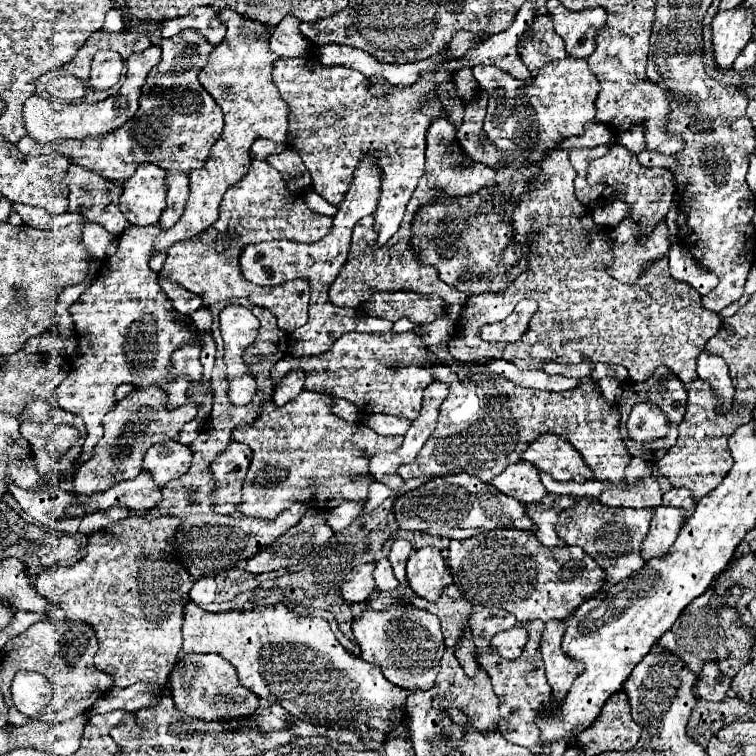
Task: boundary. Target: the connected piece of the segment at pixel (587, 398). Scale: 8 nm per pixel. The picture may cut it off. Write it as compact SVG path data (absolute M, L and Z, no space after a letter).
M434 365L430 369L434 373L436 381L446 381L446 385L450 387L450 395L448 399L442 403L440 409L440 419L438 419L438 427L434 429L434 433L430 435L430 439L426 441L426 447L422 447L420 455L408 463L398 467L398 475L402 479L412 479L412 477L438 477L438 475L450 475L450 473L468 473L478 477L480 481L490 481L492 477L496 477L498 473L502 473L508 465L518 463L522 459L522 453L526 451L526 447L538 439L544 433L554 433L554 435L562 435L566 437L574 449L582 455L582 459L586 461L586 465L592 469L594 479L596 481L608 481L610 487L602 491L600 501L608 507L658 507L662 503L662 493L658 487L656 477L648 475L648 477L640 477L634 485L626 483L624 477L624 469L628 467L632 455L628 453L624 439L620 435L620 411L618 405L612 401L606 401L602 397L602 391L598 387L598 383L586 379L580 379L582 385L574 391L562 391L562 393L548 393L548 391L538 391L538 389L524 389L524 387L516 387L514 383L490 375L486 377L486 365L474 365L474 369L468 373L466 381L460 381L454 367L446 367L446 365Z

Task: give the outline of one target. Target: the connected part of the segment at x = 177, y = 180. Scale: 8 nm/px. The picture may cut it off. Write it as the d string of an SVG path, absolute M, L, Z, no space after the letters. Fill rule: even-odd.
M166 171L168 175L168 207L160 217L160 227L162 229L170 229L178 223L178 219L184 213L184 205L188 201L188 177L182 173L174 173L174 171Z

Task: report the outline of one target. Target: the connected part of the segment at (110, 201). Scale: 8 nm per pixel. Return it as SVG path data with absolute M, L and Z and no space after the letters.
M72 165L68 169L64 183L70 189L68 213L84 215L86 219L100 223L108 231L124 229L126 219L118 209L122 183L112 183L78 165Z

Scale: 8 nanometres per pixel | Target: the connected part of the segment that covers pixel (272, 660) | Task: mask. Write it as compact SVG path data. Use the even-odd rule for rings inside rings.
M188 601L182 609L184 613L184 645L178 653L178 661L188 653L216 653L226 659L238 673L242 687L250 689L262 701L282 705L292 717L308 721L322 727L348 727L352 723L368 725L380 733L390 733L394 725L406 719L406 697L408 691L386 681L380 667L362 661L348 653L336 639L330 623L318 615L296 615L284 601L276 605L256 607L250 611L224 611L208 613L196 603Z

